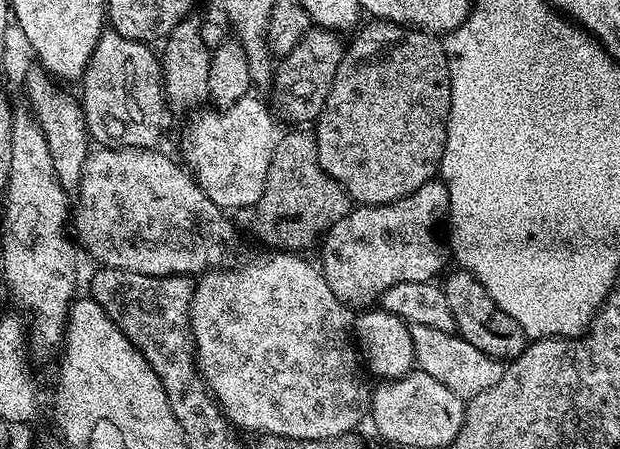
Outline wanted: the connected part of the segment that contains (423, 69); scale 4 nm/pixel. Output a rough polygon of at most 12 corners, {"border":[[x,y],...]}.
{"border":[[373,19],[315,122],[358,206],[438,176],[442,38]]}

